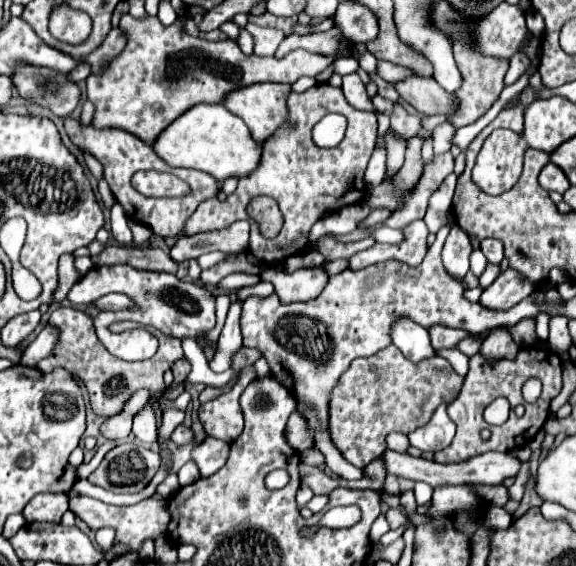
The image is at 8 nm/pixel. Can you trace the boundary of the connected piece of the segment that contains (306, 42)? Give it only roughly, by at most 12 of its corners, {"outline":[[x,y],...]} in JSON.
{"outline":[[338,27],[310,35],[292,33],[280,43],[280,59],[296,49],[336,57],[350,51]]}

